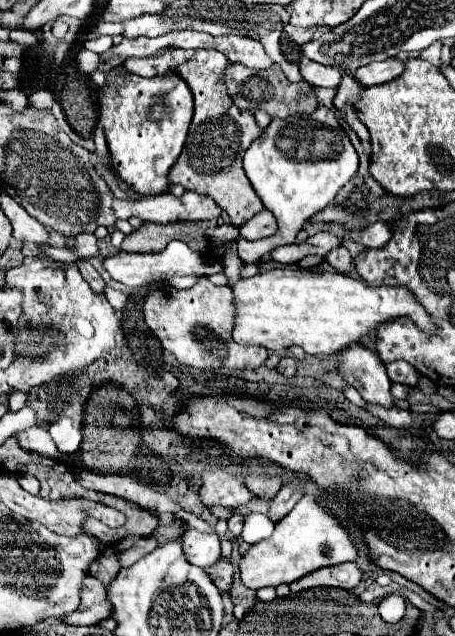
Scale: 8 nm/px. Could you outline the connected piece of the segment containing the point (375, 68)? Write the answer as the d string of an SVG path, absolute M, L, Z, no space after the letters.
M388 59L388 61L380 61L380 63L372 63L372 65L356 69L354 77L360 81L360 85L372 87L372 85L380 85L380 83L386 83L386 81L400 77L402 71L404 71L402 61Z

